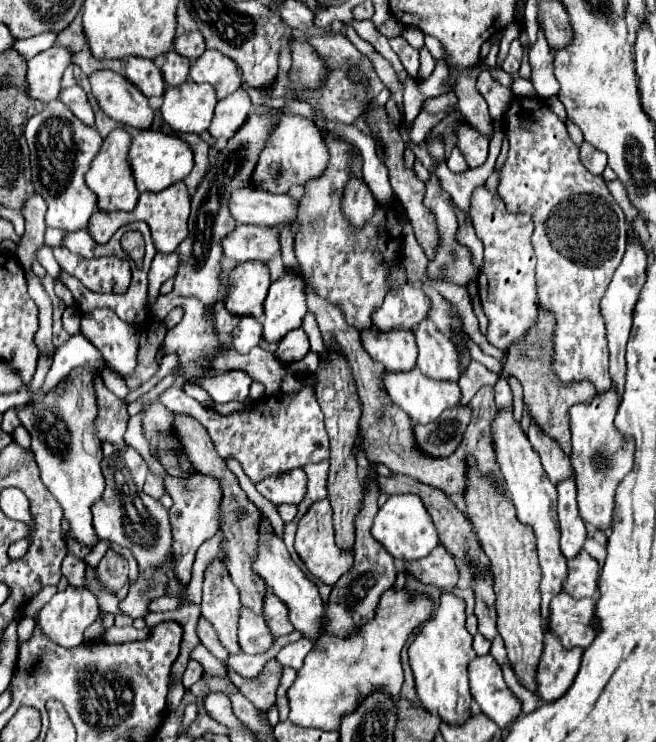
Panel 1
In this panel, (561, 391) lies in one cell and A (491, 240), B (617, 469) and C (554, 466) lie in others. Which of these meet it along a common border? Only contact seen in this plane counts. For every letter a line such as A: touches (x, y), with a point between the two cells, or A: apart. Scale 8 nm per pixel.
A: touches (527, 331)
B: touches (569, 420)
C: touches (554, 441)

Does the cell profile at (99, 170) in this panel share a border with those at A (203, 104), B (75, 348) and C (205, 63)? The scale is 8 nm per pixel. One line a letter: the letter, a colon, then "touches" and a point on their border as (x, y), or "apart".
A: apart
B: apart
C: apart

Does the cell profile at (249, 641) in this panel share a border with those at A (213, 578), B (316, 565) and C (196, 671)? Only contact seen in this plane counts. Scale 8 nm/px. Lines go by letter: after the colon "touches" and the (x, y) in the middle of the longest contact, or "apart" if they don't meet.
A: touches (237, 630)
B: apart
C: apart

